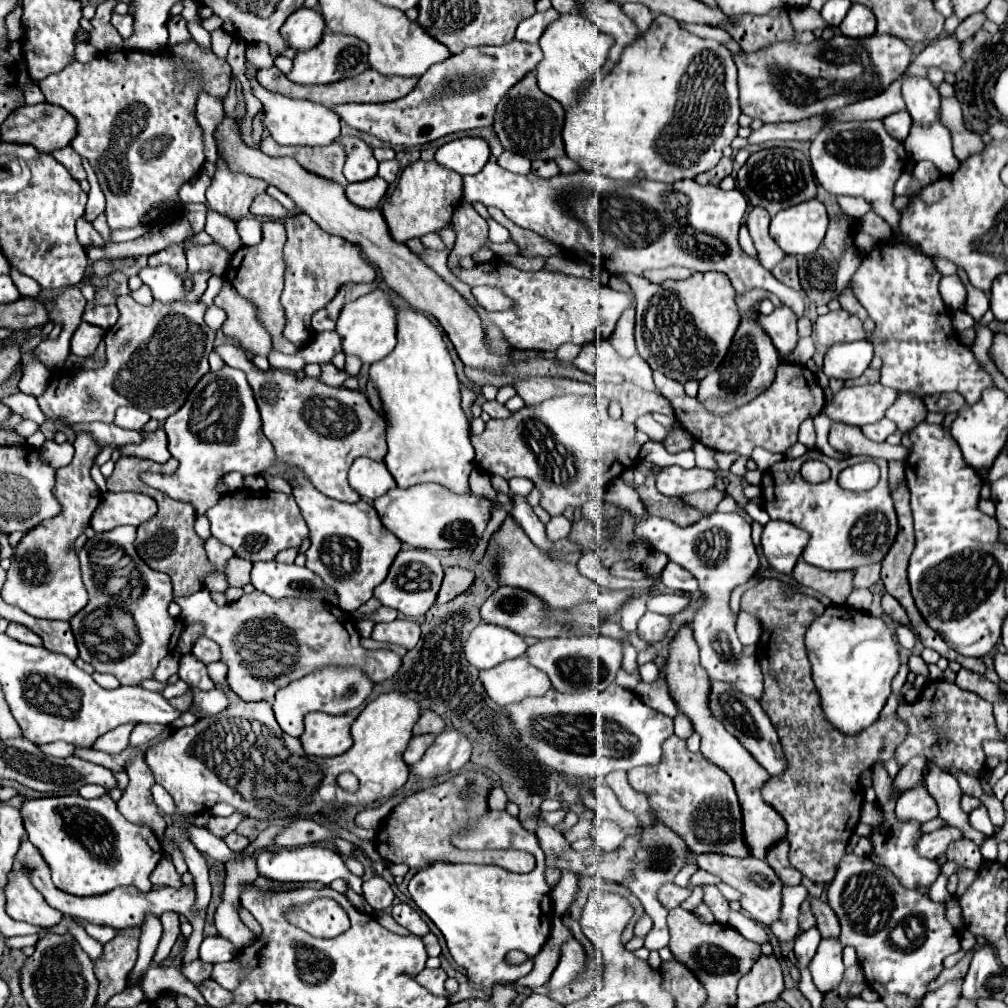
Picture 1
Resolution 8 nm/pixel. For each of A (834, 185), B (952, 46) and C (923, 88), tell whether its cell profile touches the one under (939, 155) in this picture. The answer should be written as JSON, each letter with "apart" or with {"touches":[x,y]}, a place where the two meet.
{"A":{"touches":[906,151]},"B":"apart","C":{"touches":[925,124]}}

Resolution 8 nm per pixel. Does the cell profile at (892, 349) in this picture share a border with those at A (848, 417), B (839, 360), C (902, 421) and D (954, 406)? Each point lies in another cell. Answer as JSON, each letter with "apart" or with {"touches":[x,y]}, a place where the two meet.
{"A":{"touches":[889,386]},"B":{"touches":[872,347]},"C":{"touches":[911,394]},"D":{"touches":[949,391]}}

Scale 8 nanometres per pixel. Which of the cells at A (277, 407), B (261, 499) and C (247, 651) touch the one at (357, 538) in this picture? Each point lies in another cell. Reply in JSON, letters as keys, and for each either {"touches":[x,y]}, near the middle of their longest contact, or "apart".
{"A":{"touches":[317,488]},"B":{"touches":[301,513]},"C":{"touches":[343,609]}}

